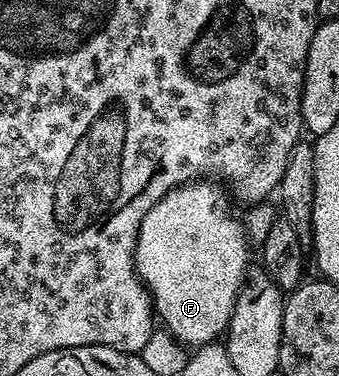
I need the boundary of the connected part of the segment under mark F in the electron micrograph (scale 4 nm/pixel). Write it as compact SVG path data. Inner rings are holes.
M204 178L171 188L158 203L150 206L146 218L142 218L136 239L136 272L148 289L159 323L161 320L165 324L161 325L179 345L192 350L219 341L227 333L234 302L249 271L250 241L245 236L243 223L232 213L229 197L226 192L224 197L223 191L225 189L219 183Z

